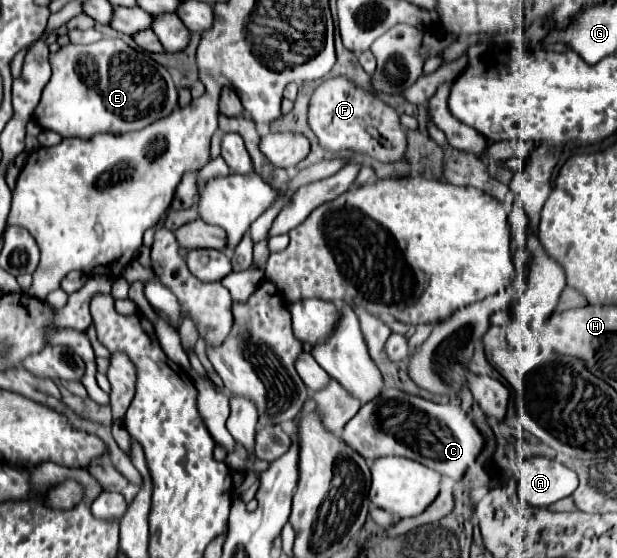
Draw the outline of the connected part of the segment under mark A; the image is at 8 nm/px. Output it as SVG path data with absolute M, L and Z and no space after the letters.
M543 456L521 460L517 464L517 480L521 498L539 508L571 496L579 484L573 470Z

